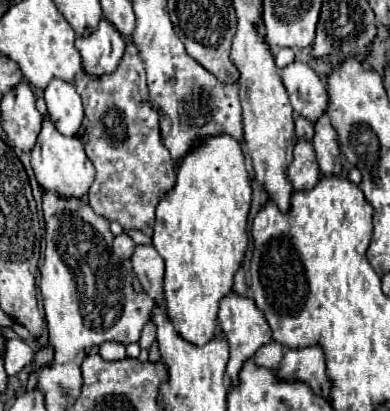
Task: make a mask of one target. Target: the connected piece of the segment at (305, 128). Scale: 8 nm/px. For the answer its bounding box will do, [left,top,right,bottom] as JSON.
[295,118,313,140]

